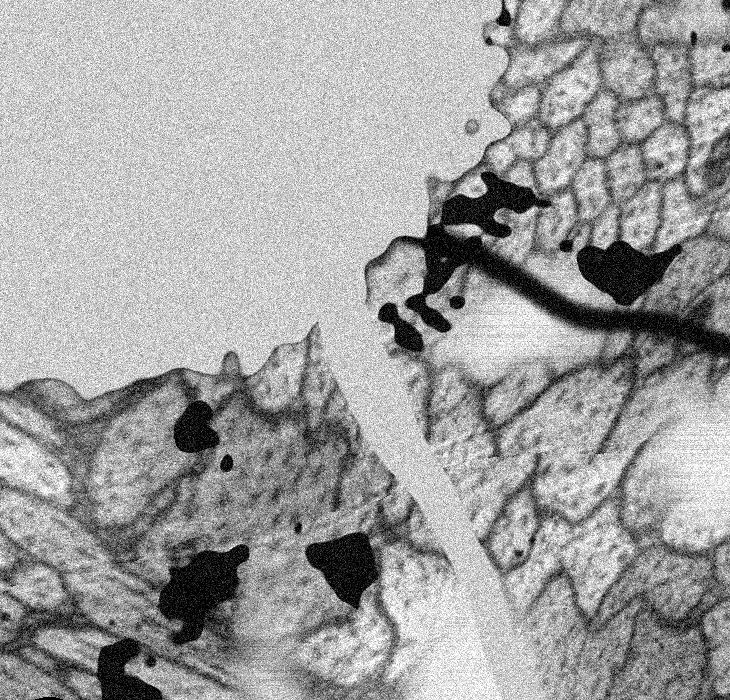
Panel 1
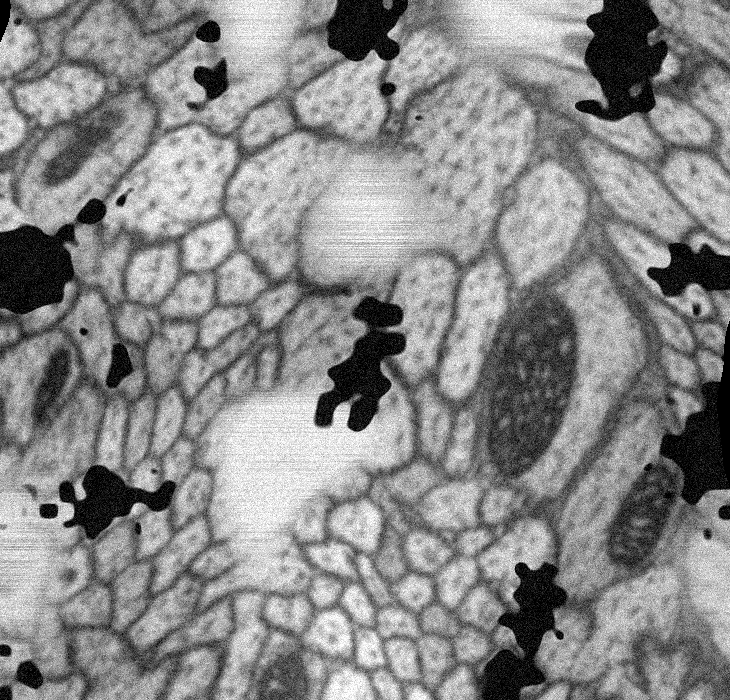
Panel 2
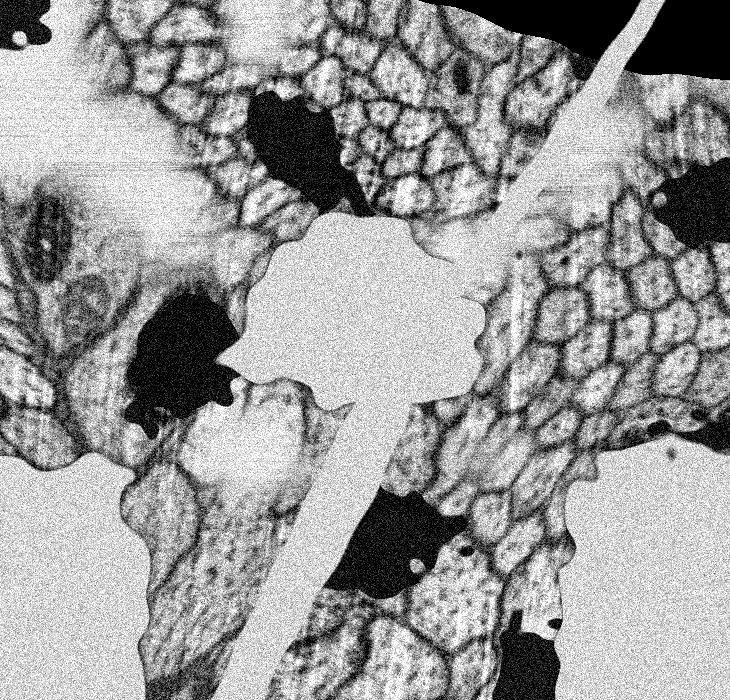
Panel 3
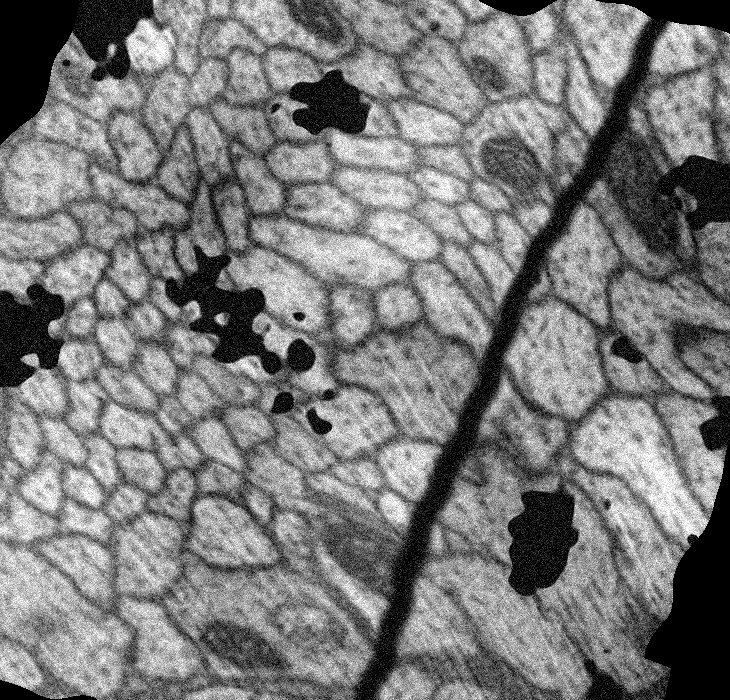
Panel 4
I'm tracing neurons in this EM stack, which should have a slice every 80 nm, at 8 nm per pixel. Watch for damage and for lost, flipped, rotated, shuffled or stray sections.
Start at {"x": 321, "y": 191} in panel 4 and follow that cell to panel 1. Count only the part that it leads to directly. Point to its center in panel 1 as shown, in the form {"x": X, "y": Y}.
{"x": 559, "y": 215}

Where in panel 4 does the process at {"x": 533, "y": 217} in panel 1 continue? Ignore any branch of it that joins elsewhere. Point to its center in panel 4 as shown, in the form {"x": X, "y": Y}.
{"x": 344, "y": 258}

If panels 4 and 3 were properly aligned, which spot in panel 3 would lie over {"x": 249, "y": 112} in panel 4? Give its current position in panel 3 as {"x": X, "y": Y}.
{"x": 635, "y": 254}

